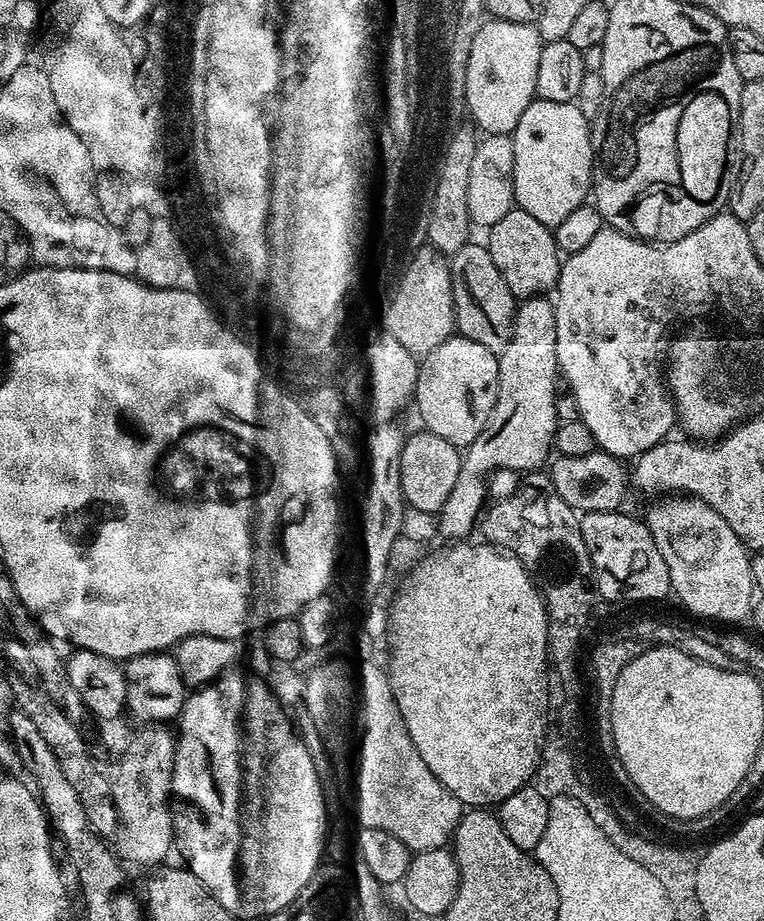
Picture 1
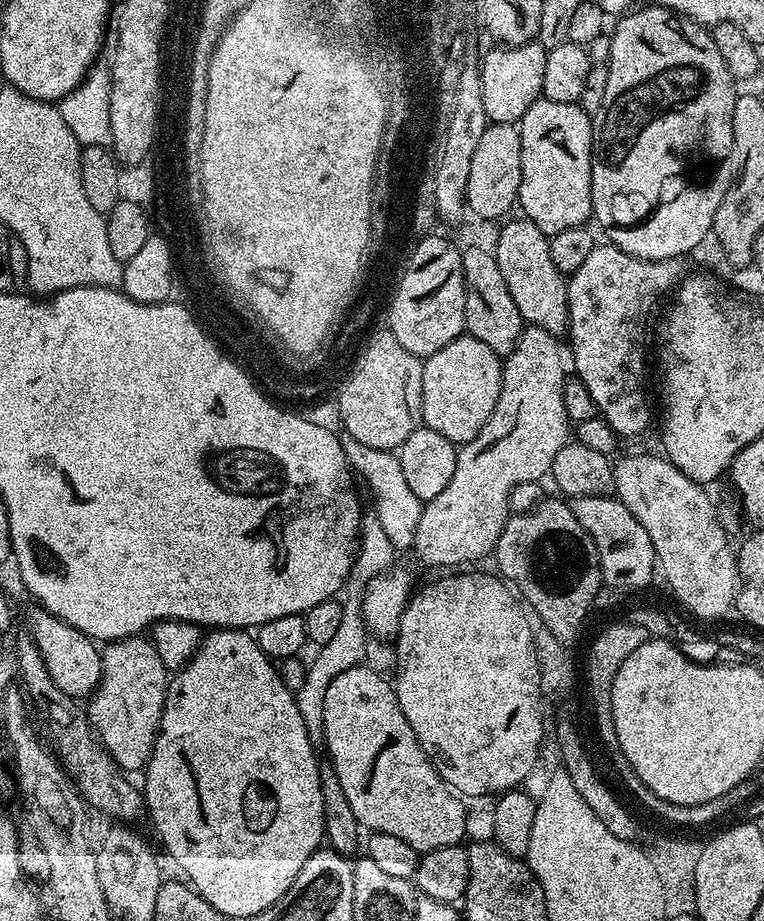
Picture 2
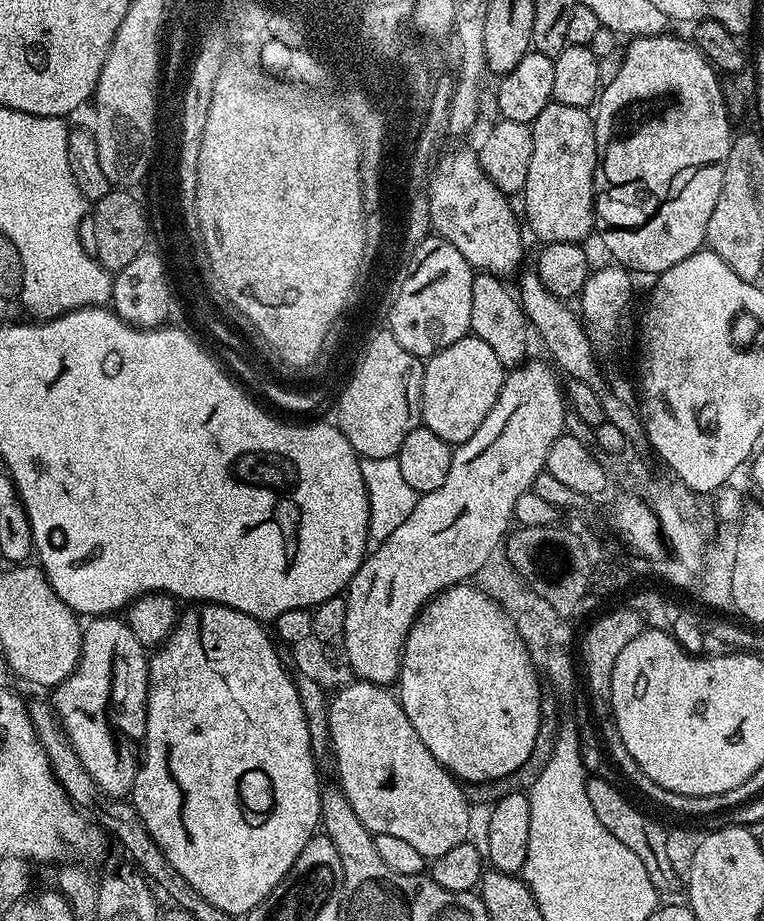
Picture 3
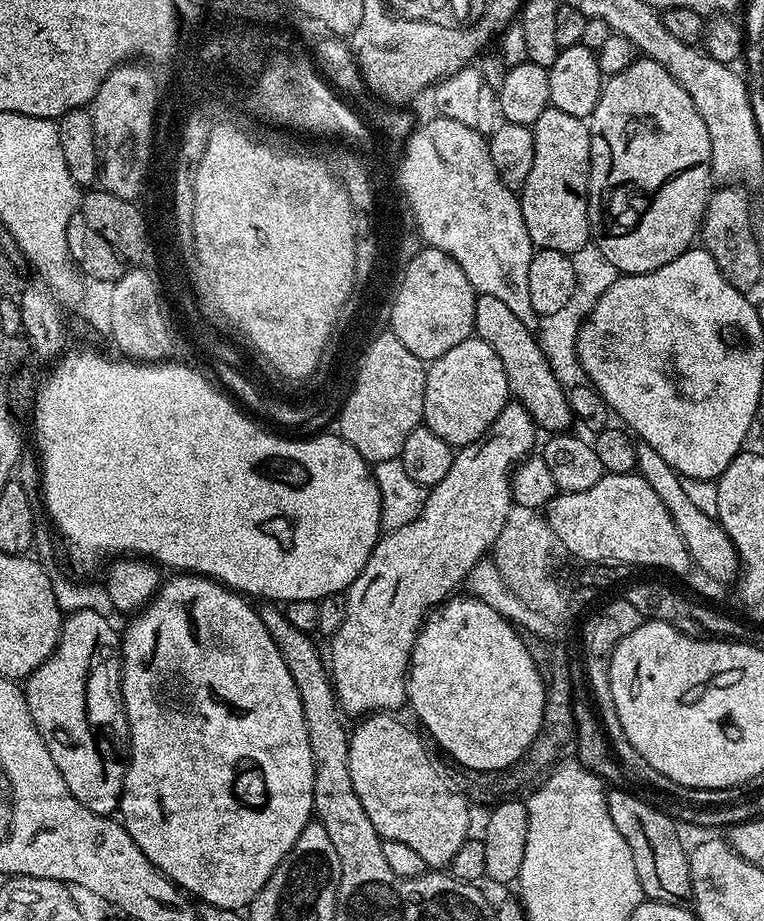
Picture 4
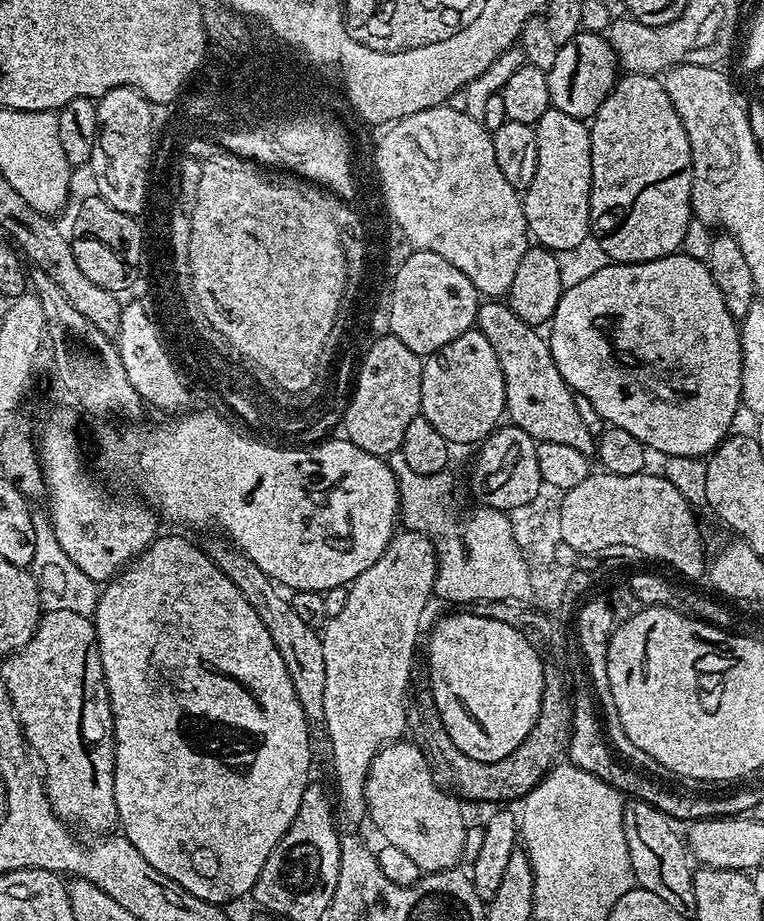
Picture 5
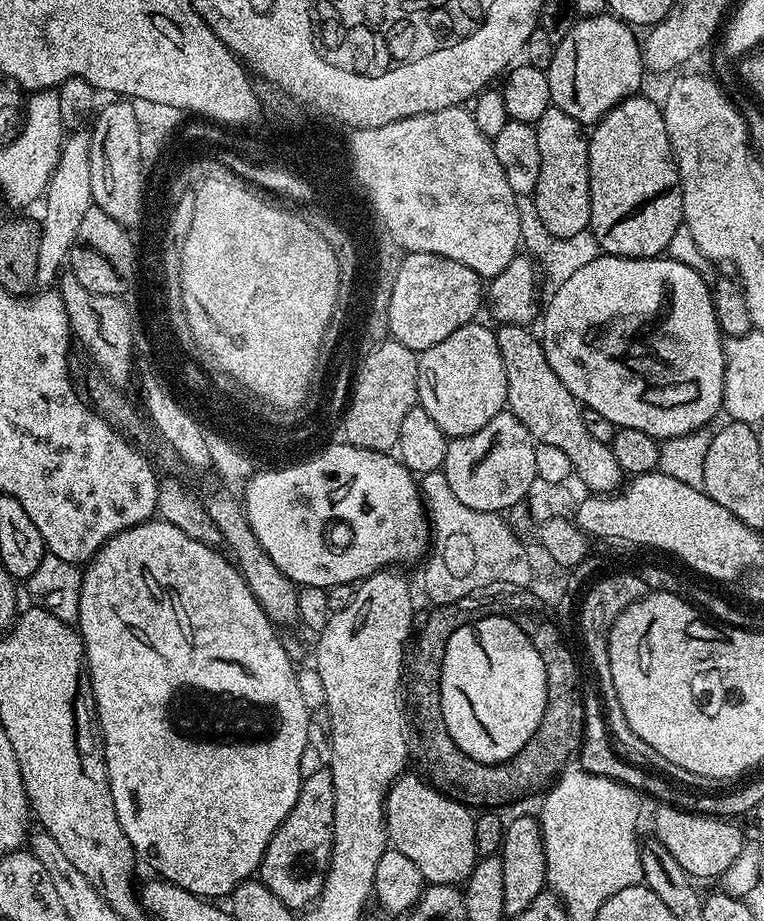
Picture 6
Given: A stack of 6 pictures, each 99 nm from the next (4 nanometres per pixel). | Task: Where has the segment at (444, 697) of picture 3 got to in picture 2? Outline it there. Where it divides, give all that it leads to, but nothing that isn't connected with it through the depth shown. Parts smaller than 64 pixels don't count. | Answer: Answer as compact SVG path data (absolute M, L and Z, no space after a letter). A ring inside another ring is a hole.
M472 570L457 571L460 572L457 576L444 576L441 580L426 585L421 592L419 589L409 599L394 637L394 643L396 643L394 687L398 706L402 714L406 714L406 722L410 722L422 750L430 757L433 766L438 770L440 777L446 781L448 787L464 798L492 795L495 797L497 794L519 789L523 785L520 783L531 774L536 759L538 761L541 759L542 745L545 743L543 729L540 727L540 704L536 704L536 664L533 664L533 659L536 657L536 645L532 641L534 627L532 628L533 621L525 605L518 599L517 593L499 575L483 576L480 572L468 571Z

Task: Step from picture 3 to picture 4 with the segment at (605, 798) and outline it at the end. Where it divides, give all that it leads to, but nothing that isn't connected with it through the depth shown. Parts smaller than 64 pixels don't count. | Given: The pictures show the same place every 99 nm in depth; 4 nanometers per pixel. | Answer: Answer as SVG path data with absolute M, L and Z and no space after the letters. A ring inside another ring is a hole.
M612 790L608 792L608 809L610 810L610 818L614 821L614 826L618 826L618 834L622 834L622 838L626 838L626 846L630 846L630 854L634 854L634 870L638 870L638 882L644 887L645 897L649 900L657 900L658 902L666 902L667 904L683 904L687 905L692 898L692 879L690 878L690 866L688 865L688 853L682 848L679 836L676 833L677 821L666 813L659 812L652 804L647 804L644 800L639 800L632 792L618 792L622 790Z

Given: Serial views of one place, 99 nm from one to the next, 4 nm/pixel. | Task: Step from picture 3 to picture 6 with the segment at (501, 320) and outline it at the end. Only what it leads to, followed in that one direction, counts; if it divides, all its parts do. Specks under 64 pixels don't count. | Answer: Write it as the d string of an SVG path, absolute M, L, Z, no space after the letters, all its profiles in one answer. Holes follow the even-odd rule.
M501 324L495 329L498 350L506 366L508 379L507 411L512 412L530 430L537 444L558 446L570 458L575 479L581 480L592 494L612 494L621 487L622 473L611 447L590 438L586 422L582 422L582 405L562 386L558 374L546 362L543 343L522 324ZM621 479L621 480L620 480Z

